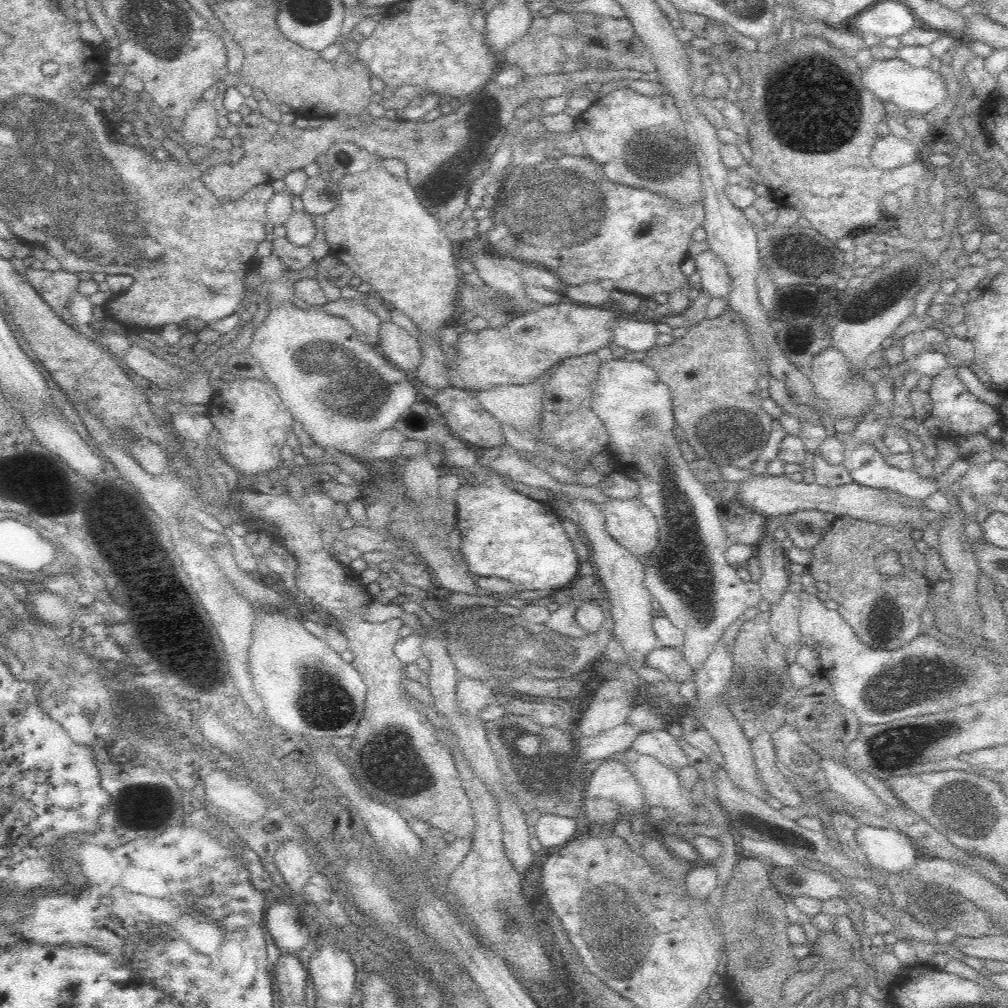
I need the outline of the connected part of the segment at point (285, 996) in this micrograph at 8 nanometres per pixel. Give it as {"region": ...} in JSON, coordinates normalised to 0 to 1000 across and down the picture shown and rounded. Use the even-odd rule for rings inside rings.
{"region":[[[292,944],[280,945],[272,957],[272,972],[276,974],[276,984],[281,996],[298,994],[302,990],[306,962],[302,956],[292,948]]]}

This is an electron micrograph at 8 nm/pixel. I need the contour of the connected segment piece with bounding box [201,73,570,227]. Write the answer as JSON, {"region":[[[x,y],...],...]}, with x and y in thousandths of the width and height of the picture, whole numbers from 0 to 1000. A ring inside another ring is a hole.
{"region":[[[562,72],[542,73],[540,75],[532,75],[532,77],[519,77],[516,83],[510,85],[496,85],[490,76],[484,80],[477,89],[471,91],[469,96],[465,96],[456,105],[452,111],[438,115],[438,113],[431,120],[397,120],[385,118],[382,115],[369,116],[365,112],[365,108],[361,107],[355,113],[331,113],[330,117],[321,117],[320,123],[316,127],[304,127],[298,129],[292,123],[284,124],[280,121],[272,121],[264,117],[254,107],[248,113],[241,115],[237,125],[237,135],[241,140],[239,147],[242,149],[242,157],[236,163],[222,163],[206,168],[200,175],[200,183],[208,190],[211,190],[216,198],[220,200],[230,199],[242,195],[244,190],[248,190],[248,187],[258,183],[270,183],[273,179],[281,179],[288,171],[299,169],[305,164],[320,159],[321,153],[325,151],[329,143],[333,141],[347,141],[353,146],[361,147],[365,152],[377,153],[381,158],[393,157],[399,159],[405,168],[404,176],[409,187],[413,188],[416,200],[427,210],[432,216],[438,218],[438,222],[444,225],[453,224],[458,210],[463,206],[464,194],[466,194],[466,187],[468,183],[486,169],[486,159],[492,153],[492,149],[496,147],[502,131],[505,127],[511,126],[512,117],[510,110],[515,105],[519,105],[526,97],[542,98],[546,95],[554,95],[564,91]]]}

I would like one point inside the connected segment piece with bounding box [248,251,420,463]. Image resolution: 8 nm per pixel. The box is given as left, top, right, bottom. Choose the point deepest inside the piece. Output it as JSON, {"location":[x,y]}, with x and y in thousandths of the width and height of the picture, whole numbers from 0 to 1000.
{"location":[361,390]}

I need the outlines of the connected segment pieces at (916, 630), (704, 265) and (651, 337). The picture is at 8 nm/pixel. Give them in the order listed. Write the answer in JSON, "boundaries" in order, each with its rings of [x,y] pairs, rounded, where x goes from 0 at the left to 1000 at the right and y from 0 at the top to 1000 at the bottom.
{"boundaries":[[[[831,513],[826,516],[823,520],[823,526],[813,535],[813,538],[805,546],[807,553],[805,557],[800,562],[803,565],[806,573],[808,575],[815,575],[815,577],[821,578],[820,589],[821,593],[828,595],[831,598],[830,606],[835,611],[835,614],[846,624],[848,627],[848,631],[852,635],[857,635],[857,639],[860,641],[865,641],[865,643],[881,643],[881,645],[889,645],[889,643],[897,643],[899,639],[903,639],[909,631],[914,630],[913,620],[914,620],[914,610],[916,606],[920,603],[920,599],[925,596],[926,589],[924,587],[923,577],[915,568],[910,568],[907,566],[904,561],[899,561],[896,563],[896,566],[891,571],[881,571],[877,570],[871,563],[869,563],[869,552],[871,552],[871,548],[875,548],[875,546],[879,546],[879,544],[886,544],[887,546],[891,546],[892,548],[901,549],[905,544],[907,544],[908,536],[905,535],[905,524],[902,522],[898,522],[898,520],[887,520],[886,523],[880,523],[878,525],[874,525],[870,523],[870,521],[866,519],[855,520],[851,515],[847,515],[845,513]]],[[[698,249],[688,255],[690,267],[696,275],[696,289],[705,296],[723,297],[726,277],[720,263],[706,249]]],[[[633,314],[614,317],[606,329],[606,339],[629,349],[637,349],[651,342],[651,316]]]]}

